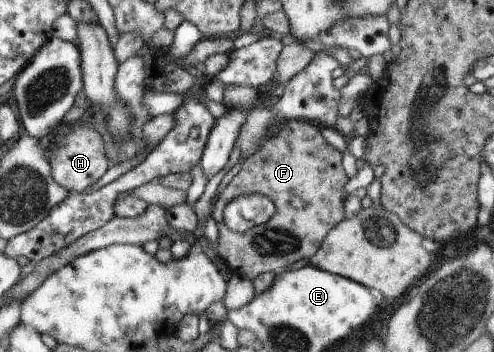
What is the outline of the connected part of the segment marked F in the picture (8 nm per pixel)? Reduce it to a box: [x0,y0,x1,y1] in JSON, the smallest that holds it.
[211,121,349,281]

